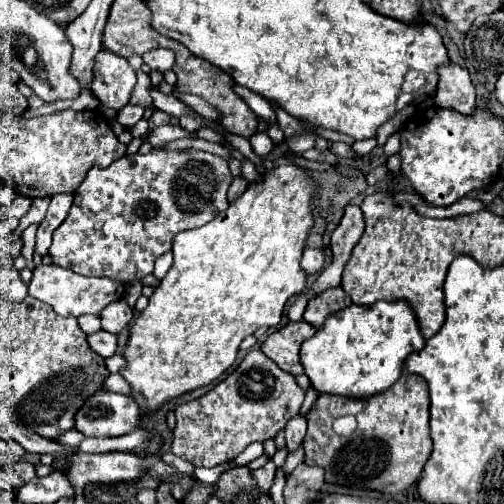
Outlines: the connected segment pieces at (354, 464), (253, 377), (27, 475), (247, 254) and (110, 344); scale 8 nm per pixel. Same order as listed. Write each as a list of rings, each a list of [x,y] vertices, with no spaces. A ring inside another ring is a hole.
[[[404,371],[390,389],[370,397],[340,397],[324,393],[316,399],[306,419],[306,463],[324,467],[326,481],[330,483],[376,489],[382,493],[400,493],[420,479],[424,461],[432,455],[432,439],[428,427],[428,385],[420,375],[412,375],[408,371]],[[342,415],[354,415],[358,419],[358,429],[350,437],[340,437],[332,429],[334,419]]]
[[[260,349],[248,351],[244,361],[226,377],[222,379],[214,389],[210,389],[206,395],[190,401],[180,403],[176,407],[176,427],[172,431],[172,453],[184,461],[194,463],[196,467],[216,467],[220,463],[232,461],[238,457],[250,443],[254,441],[266,441],[270,437],[276,437],[280,429],[284,429],[286,421],[300,411],[300,405],[304,401],[304,391],[298,387],[294,375],[284,373],[280,367],[276,367],[274,361],[270,361]]]
[[[20,461],[20,463],[14,463],[12,467],[10,467],[14,473],[18,473],[18,477],[24,481],[24,483],[28,483],[28,481],[32,481],[34,477],[36,477],[36,469],[34,469],[34,465],[32,463],[28,463],[28,461]]]
[[[288,163],[288,165],[282,165],[282,167],[270,169],[266,173],[260,173],[260,181],[250,183],[246,187],[246,191],[240,197],[236,197],[224,213],[218,213],[212,221],[208,221],[208,225],[202,225],[202,227],[192,229],[192,231],[182,231],[182,233],[178,233],[174,237],[174,243],[172,243],[174,263],[172,263],[170,271],[166,273],[166,277],[156,287],[154,295],[150,297],[148,307],[140,313],[140,317],[130,327],[130,341],[128,341],[126,351],[124,351],[124,359],[128,361],[128,365],[122,369],[120,375],[130,383],[132,391],[134,391],[132,397],[142,407],[142,411],[156,411],[156,409],[162,407],[164,401],[172,401],[172,399],[180,397],[182,393],[186,393],[186,391],[192,391],[196,387],[202,387],[202,385],[212,383],[214,379],[218,379],[234,363],[236,353],[238,353],[238,345],[242,343],[244,337],[252,335],[258,327],[276,327],[280,323],[282,311],[286,307],[286,301],[290,297],[294,297],[294,295],[300,295],[308,287],[308,275],[302,269],[300,259],[302,259],[302,253],[306,249],[308,237],[310,237],[312,227],[314,227],[314,219],[316,219],[314,199],[318,199],[318,193],[320,193],[320,187],[314,181],[312,173],[306,167]]]
[[[98,331],[96,335],[88,335],[88,343],[102,357],[112,357],[118,349],[118,337],[108,331]]]

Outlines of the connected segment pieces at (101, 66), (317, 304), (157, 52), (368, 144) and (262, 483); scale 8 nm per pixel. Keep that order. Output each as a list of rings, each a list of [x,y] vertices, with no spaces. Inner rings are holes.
[[[102,49],[96,55],[96,73],[92,77],[90,89],[104,107],[112,107],[116,111],[122,109],[130,99],[134,83],[136,71],[126,59],[116,53],[108,53],[108,49]]]
[[[342,287],[326,289],[324,293],[318,293],[316,297],[310,299],[310,303],[304,311],[304,321],[312,323],[314,327],[320,327],[330,313],[334,313],[338,309],[344,309],[350,303],[352,303],[352,299],[348,297],[348,293],[344,293]]]
[[[152,49],[152,51],[144,53],[142,59],[144,59],[144,63],[148,63],[150,69],[160,71],[160,73],[166,73],[174,65],[174,53],[168,49]]]
[[[368,139],[364,141],[354,142],[351,145],[351,148],[358,155],[366,155],[370,153],[376,146],[377,146],[377,141],[375,139]]]
[[[268,461],[264,467],[256,469],[252,475],[260,487],[260,491],[268,491],[270,485],[272,485],[272,479],[274,479],[274,473],[276,473],[276,465],[272,461]]]

